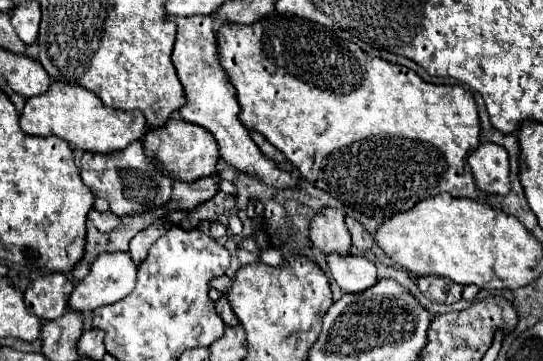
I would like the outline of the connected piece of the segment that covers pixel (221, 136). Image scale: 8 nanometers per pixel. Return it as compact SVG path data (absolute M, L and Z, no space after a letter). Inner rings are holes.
M167 16L165 20L177 24L173 64L175 64L175 70L179 74L179 80L185 88L185 96L187 96L185 106L179 110L183 120L209 130L215 136L217 144L219 144L221 158L225 162L233 164L237 170L247 172L251 176L257 176L263 182L267 182L271 186L277 186L277 188L295 186L295 180L287 172L279 170L273 164L273 160L265 158L259 152L259 148L255 146L255 142L249 136L249 130L237 118L239 104L237 104L237 98L235 98L235 88L229 84L229 78L227 78L225 70L217 62L217 42L215 42L215 22L213 22L213 18L211 16L189 16L189 18Z

